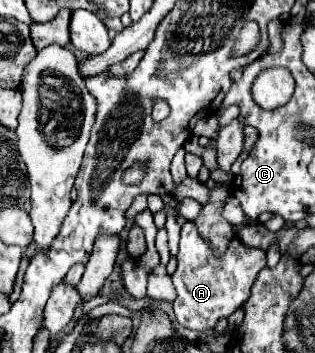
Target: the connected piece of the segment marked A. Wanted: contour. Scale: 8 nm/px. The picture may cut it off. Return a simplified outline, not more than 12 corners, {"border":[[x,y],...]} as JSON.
{"border":[[194,223],[182,225],[182,327],[214,329],[250,297],[266,251],[242,241],[218,259]]}

